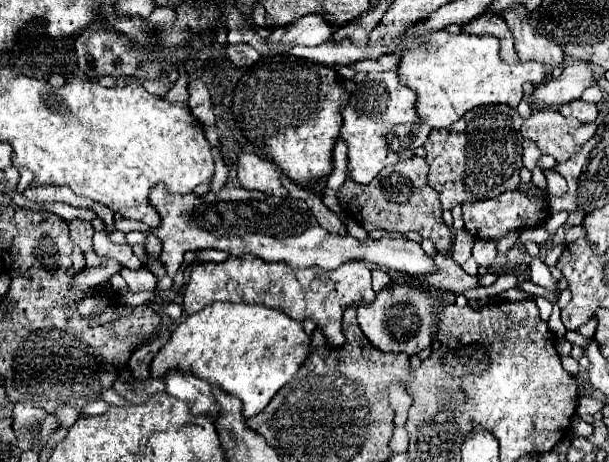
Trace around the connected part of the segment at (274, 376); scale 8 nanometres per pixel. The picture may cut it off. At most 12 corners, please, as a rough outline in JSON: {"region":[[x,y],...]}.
{"region":[[277,309],[189,315],[151,377],[189,371],[261,413],[309,353]]}

